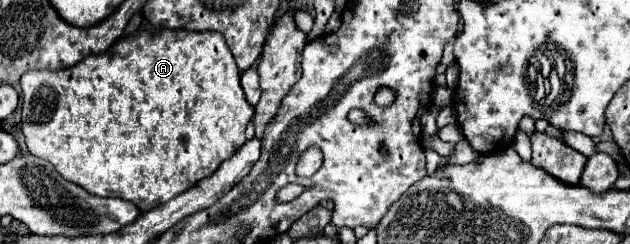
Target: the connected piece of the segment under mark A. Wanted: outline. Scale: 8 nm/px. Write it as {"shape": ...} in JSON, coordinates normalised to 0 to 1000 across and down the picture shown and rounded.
{"shape":[[[257,115],[251,131],[219,123],[213,139],[203,139],[203,148],[194,148],[190,164],[184,164],[171,197],[171,213],[156,221],[156,230],[140,230],[111,279],[48,287],[35,311],[32,361],[35,361],[35,393],[38,393],[35,451],[32,451],[32,467],[35,467],[32,516],[35,516],[35,549],[41,574],[44,623],[83,664],[98,730],[133,762],[143,795],[184,803],[184,811],[206,820],[225,869],[235,869],[235,861],[273,820],[276,803],[283,803],[283,795],[295,787],[302,762],[308,762],[314,738],[337,721],[343,705],[343,689],[387,590],[387,574],[390,574],[387,533],[390,533],[397,484],[403,475],[403,443],[394,426],[394,410],[387,410],[387,377],[381,352],[381,287],[371,254],[371,230],[359,189],[356,148],[349,148],[346,131],[292,131],[292,123],[270,123],[270,115]]]}

